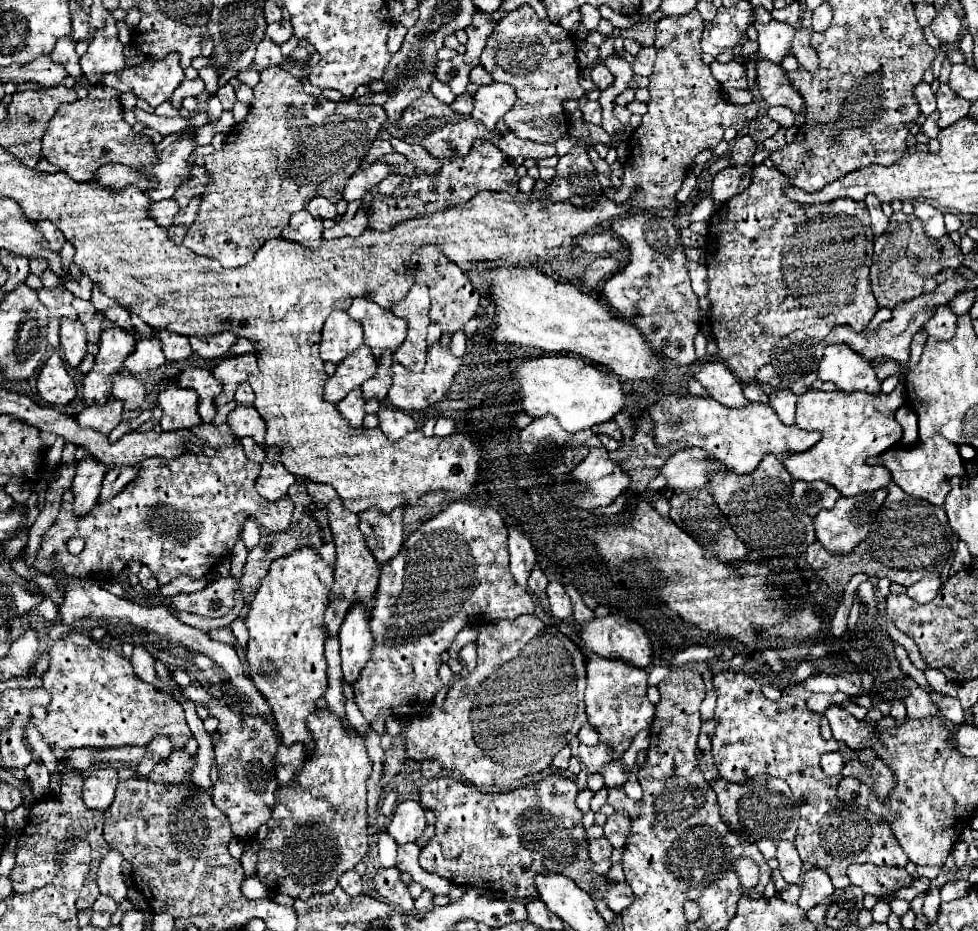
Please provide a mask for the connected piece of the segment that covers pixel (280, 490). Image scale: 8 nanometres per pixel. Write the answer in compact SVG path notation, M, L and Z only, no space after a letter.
M268 449L268 459L262 463L262 471L256 479L256 491L268 501L280 501L288 495L288 487L296 481L288 469L278 461L278 451Z

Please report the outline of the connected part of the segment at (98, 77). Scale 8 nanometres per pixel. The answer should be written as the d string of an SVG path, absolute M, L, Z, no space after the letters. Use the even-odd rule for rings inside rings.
M108 17L106 25L96 31L86 55L80 59L80 67L90 85L100 85L106 73L120 73L126 69L116 19Z

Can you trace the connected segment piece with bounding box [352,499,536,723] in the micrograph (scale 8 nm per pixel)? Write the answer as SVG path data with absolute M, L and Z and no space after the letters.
M466 499L452 501L438 515L424 521L404 541L400 553L380 567L380 583L370 611L370 627L376 647L372 649L372 657L360 671L360 677L352 683L362 715L370 723L378 715L410 713L410 717L414 717L418 713L424 713L424 709L440 689L440 655L448 651L450 643L462 627L466 627L468 623L484 625L484 617L486 623L496 619L516 619L524 613L534 613L534 609L534 597L526 589L520 589L510 573L508 529L496 509Z

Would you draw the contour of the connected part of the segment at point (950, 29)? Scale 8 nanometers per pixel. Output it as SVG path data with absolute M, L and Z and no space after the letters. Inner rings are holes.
M948 1L944 5L936 5L936 17L930 23L932 33L942 41L942 43L956 43L960 41L962 35L962 19L956 13L954 5Z

